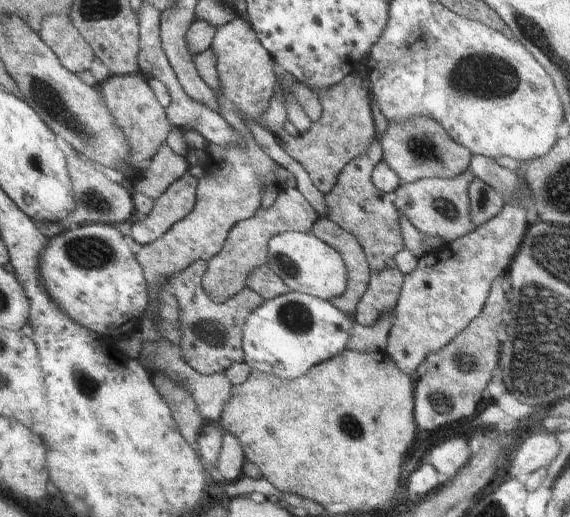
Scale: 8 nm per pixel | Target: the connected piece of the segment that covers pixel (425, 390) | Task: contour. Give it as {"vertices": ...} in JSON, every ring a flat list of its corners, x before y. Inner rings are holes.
{"vertices":[[505,274,493,281,482,312,469,323,469,326,447,346,426,356,426,375,415,383,414,415,420,430,425,428,427,432,431,432,439,426,477,414,477,408,483,400,483,390,487,388,491,376,495,376,495,370,499,368,499,341,503,343,507,339,507,325,501,323,503,308,507,306,507,298,501,288,503,280,507,280]]}

